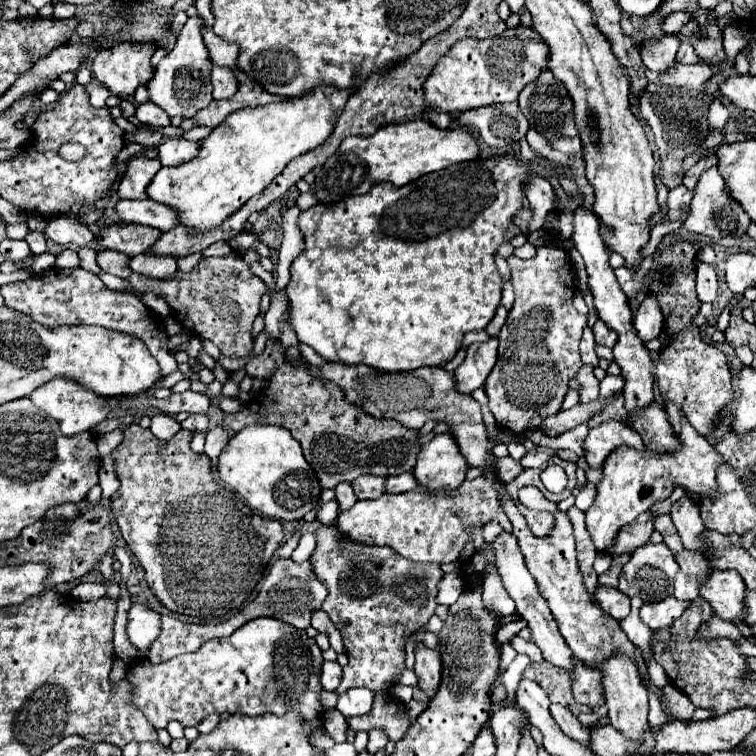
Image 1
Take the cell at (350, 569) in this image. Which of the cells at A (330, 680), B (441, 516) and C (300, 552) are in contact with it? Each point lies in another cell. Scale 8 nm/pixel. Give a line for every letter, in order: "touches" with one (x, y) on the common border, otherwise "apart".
A: touches (340, 680)
B: touches (391, 548)
C: touches (315, 541)

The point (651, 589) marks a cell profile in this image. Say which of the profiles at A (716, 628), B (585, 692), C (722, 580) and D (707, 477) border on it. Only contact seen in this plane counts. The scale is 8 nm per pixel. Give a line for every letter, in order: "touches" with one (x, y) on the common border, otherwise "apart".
A: apart
B: apart
C: apart
D: apart

